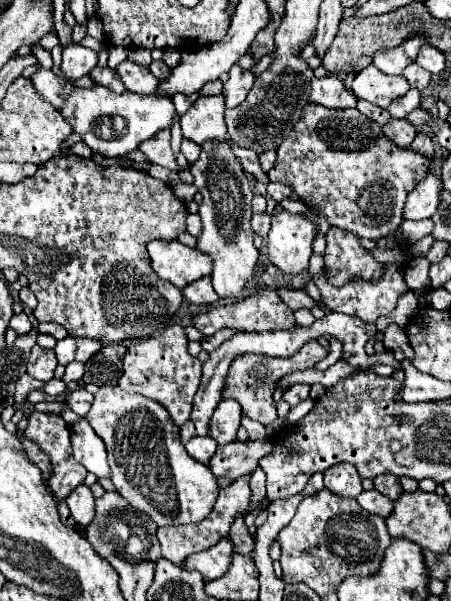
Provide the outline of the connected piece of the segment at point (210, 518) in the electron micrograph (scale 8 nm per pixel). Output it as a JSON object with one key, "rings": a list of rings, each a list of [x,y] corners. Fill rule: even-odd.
{"rings":[[[242,476],[242,478],[236,478],[230,486],[226,488],[220,488],[220,494],[218,494],[218,500],[212,508],[212,512],[206,516],[206,522],[198,522],[198,524],[180,524],[180,526],[160,526],[158,528],[158,542],[160,542],[160,548],[162,548],[162,556],[166,556],[170,562],[174,562],[176,566],[182,566],[186,562],[186,558],[194,552],[200,552],[200,550],[208,550],[212,548],[220,538],[228,536],[230,532],[230,526],[232,522],[238,518],[238,516],[246,516],[246,514],[252,514],[260,508],[266,508],[270,504],[268,498],[262,498],[260,504],[252,502],[252,492],[250,492],[250,476]]]}

